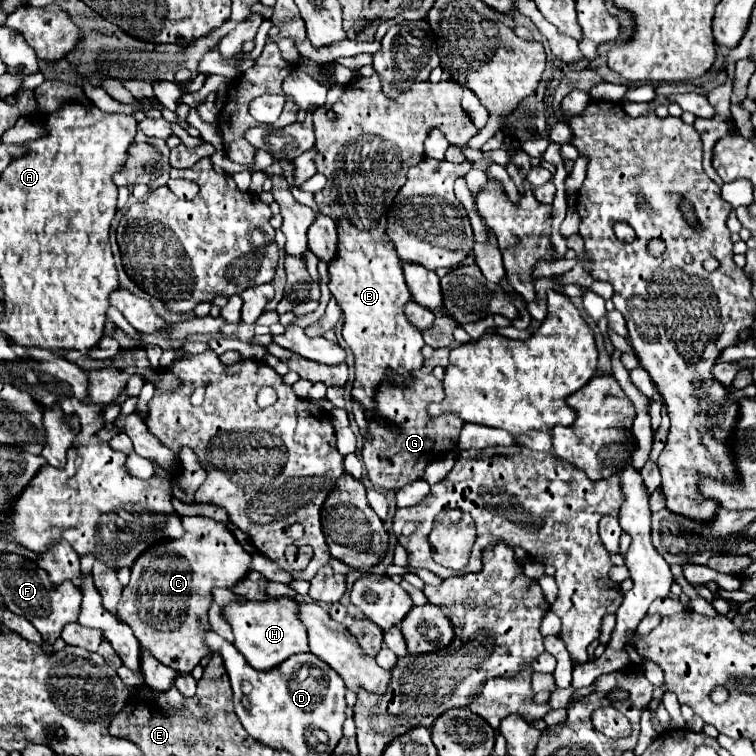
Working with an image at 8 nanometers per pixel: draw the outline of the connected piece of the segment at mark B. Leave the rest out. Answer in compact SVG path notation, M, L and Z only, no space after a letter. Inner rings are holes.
M373 74L373 76L369 76L369 78L353 78L347 86L345 86L345 92L343 92L343 96L341 96L341 100L333 106L333 112L335 112L335 118L329 118L327 114L325 114L325 110L323 108L317 108L317 110L313 110L313 128L315 128L315 136L317 136L317 142L315 142L315 146L317 146L317 158L315 158L315 166L317 166L317 172L321 172L325 178L327 178L327 186L325 186L325 190L323 192L317 192L315 194L315 198L317 198L317 204L319 204L319 210L323 212L323 214L331 214L331 218L337 222L337 232L339 232L339 242L337 242L337 258L333 258L333 262L329 262L329 290L331 290L331 294L333 294L333 298L339 302L339 306L341 306L341 310L343 310L343 318L345 318L345 324L343 324L343 340L347 342L347 346L351 348L351 352L353 352L353 356L355 356L355 382L353 382L353 390L351 390L351 396L355 398L355 400L359 400L361 402L361 406L363 406L363 410L369 410L369 412L373 412L373 416L377 416L377 412L375 412L375 408L373 408L373 390L383 382L383 374L385 374L385 368L391 368L391 370L395 370L399 376L403 376L403 378L411 378L411 370L417 370L417 368L421 368L423 366L423 356L421 356L421 348L423 348L423 338L421 338L421 332L407 320L407 316L405 316L405 312L403 312L403 306L405 306L405 302L411 298L411 294L409 294L409 288L407 288L407 284L405 284L405 278L403 278L403 268L401 268L401 260L397 258L397 252L393 250L393 242L389 242L389 238L387 238L387 234L385 234L385 226L387 226L387 214L389 212L385 212L385 210L389 210L389 206L393 206L393 198L397 196L397 190L403 186L403 182L405 182L405 174L407 174L407 170L409 170L409 166L413 166L413 164L417 164L421 158L423 158L423 142L425 142L425 138L427 138L427 134L429 134L429 130L431 128L441 128L443 132L445 132L445 136L447 136L447 140L451 142L451 144L457 144L457 146L465 146L477 132L479 132L479 128L475 128L475 124L471 122L471 118L467 116L467 112L461 108L461 94L463 94L463 88L461 86L457 86L457 84L453 84L453 82L439 82L439 84L433 84L433 82L415 82L409 90L405 90L405 94L399 94L397 98L389 98L383 90L381 90L381 76L377 76L377 74ZM367 174L367 184L361 184L361 176L365 176Z

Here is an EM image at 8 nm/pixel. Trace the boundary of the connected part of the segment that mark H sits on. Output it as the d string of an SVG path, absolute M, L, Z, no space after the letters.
M267 596L265 600L229 602L223 608L223 618L233 628L235 648L255 670L271 670L285 658L309 650L307 632L297 618L297 604L291 598Z

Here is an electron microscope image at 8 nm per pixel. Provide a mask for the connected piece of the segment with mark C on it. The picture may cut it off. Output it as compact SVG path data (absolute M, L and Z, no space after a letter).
M181 516L185 534L177 540L165 540L157 546L147 548L131 566L131 580L129 586L123 588L123 596L117 608L117 616L131 626L135 638L141 642L141 646L149 648L151 654L163 662L165 666L171 666L175 670L189 672L203 656L209 654L209 650L203 646L203 632L209 630L207 622L207 610L211 604L211 590L213 588L229 588L237 584L249 570L251 570L251 556L245 552L245 548L237 542L233 532L205 516Z

